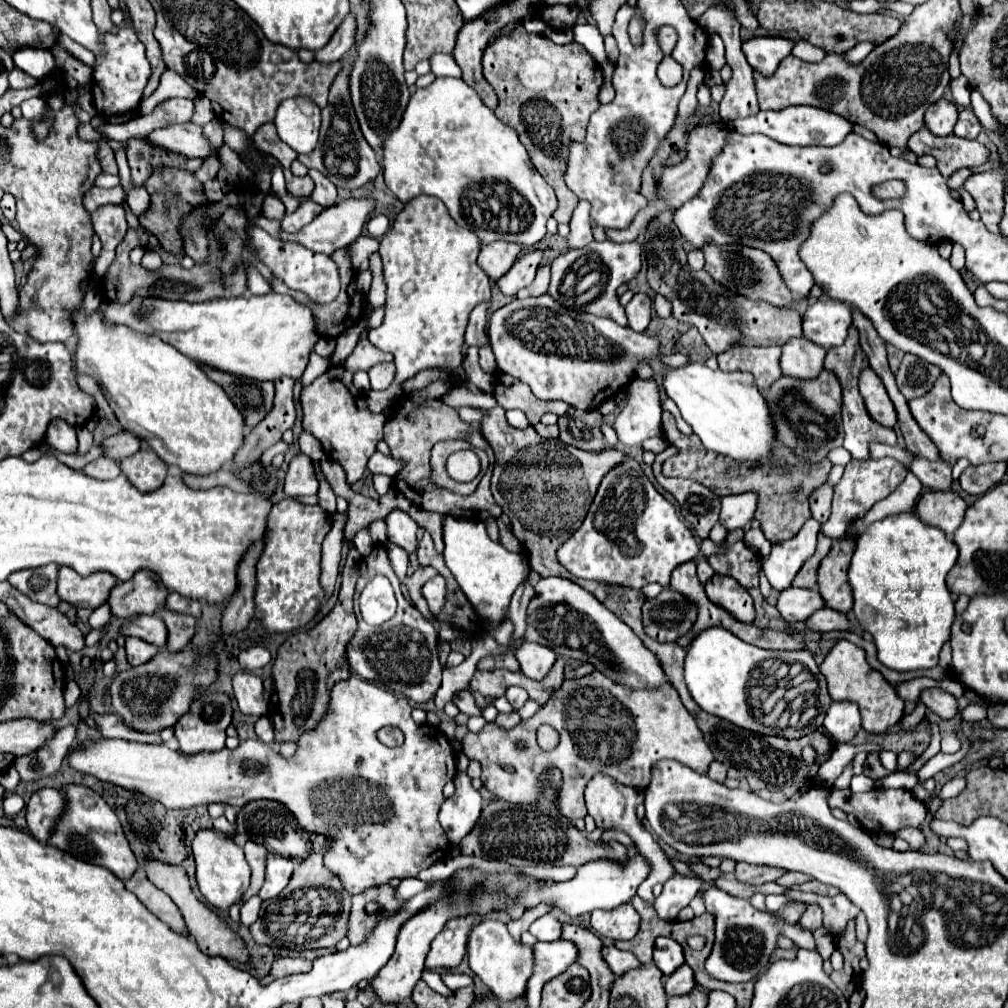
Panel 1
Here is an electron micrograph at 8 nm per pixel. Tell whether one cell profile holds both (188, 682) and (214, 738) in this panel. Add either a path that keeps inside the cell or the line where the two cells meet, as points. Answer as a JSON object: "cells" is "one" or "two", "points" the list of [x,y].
{"cells":"two","points":[[174,727],[175,724],[180,720],[180,717],[188,713],[189,706],[192,706],[192,703],[202,693],[205,693],[206,691],[210,690]]}

